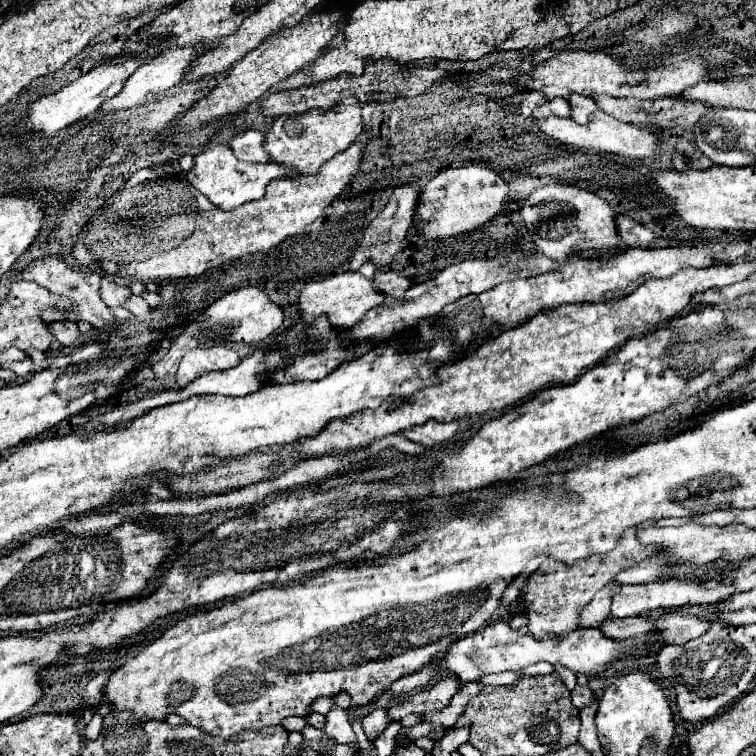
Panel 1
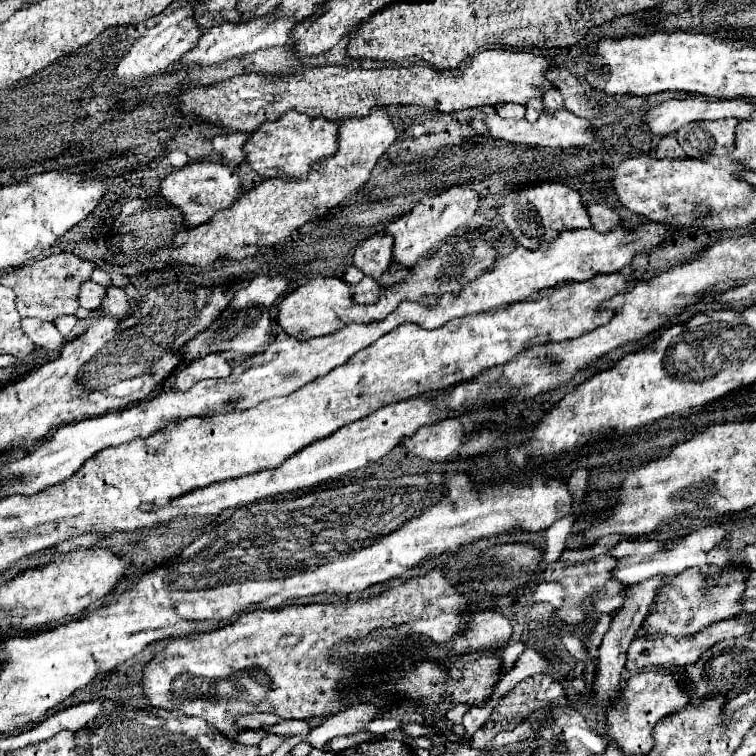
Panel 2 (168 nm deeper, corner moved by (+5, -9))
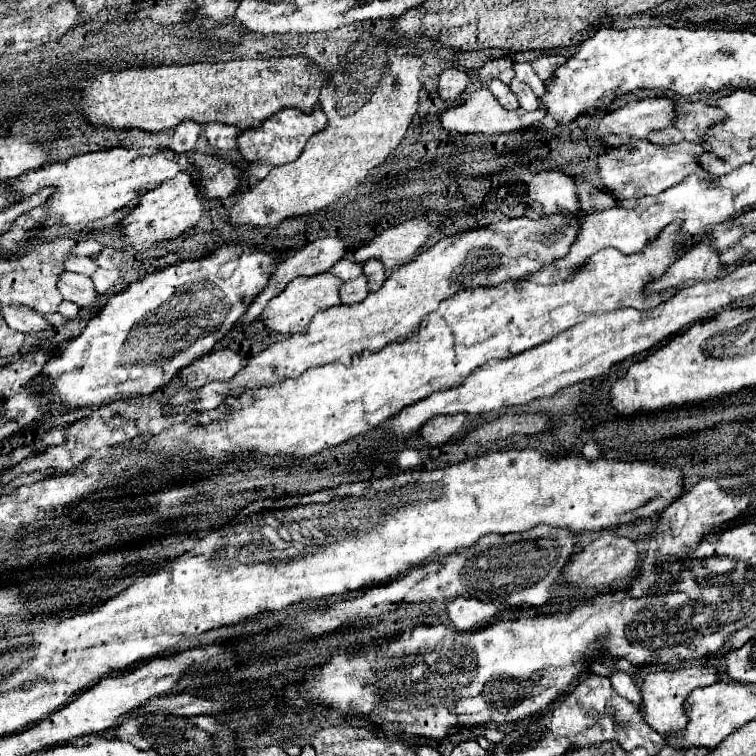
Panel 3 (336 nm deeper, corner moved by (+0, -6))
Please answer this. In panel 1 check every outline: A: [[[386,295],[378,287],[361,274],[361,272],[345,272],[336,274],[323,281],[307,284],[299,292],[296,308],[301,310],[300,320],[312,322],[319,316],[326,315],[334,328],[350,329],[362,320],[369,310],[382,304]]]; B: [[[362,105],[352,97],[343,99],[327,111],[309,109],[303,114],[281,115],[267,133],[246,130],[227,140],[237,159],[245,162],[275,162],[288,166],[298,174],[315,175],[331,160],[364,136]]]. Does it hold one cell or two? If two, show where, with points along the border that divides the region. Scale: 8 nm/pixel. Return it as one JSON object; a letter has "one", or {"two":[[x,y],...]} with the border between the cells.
{"A":"one","B":{"two":[[266,133],[264,136],[264,149],[270,161]]}}

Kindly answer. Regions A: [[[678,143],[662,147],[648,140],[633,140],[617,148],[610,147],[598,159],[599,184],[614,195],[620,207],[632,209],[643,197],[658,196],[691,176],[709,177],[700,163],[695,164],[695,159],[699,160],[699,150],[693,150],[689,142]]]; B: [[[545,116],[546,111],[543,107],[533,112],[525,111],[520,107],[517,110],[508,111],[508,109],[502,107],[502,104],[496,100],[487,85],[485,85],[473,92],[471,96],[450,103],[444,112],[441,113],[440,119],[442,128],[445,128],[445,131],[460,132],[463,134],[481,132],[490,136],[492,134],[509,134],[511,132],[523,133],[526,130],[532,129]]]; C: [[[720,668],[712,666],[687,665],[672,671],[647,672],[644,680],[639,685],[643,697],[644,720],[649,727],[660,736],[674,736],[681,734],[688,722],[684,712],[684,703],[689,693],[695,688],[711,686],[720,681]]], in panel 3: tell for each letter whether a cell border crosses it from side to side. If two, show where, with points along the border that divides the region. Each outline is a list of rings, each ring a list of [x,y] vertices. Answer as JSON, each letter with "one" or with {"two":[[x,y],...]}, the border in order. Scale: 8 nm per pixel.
{"A":"one","B":"one","C":"one"}

